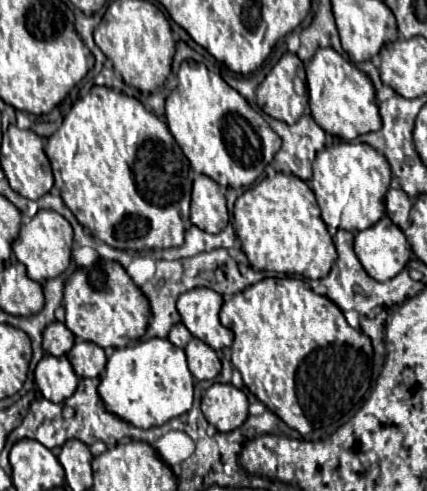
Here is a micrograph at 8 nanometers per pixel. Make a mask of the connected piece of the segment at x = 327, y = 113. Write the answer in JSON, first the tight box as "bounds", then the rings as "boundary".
{"bounds":[306,47,382,141],"boundary":[[[332,47],[318,49],[312,61],[306,65],[306,85],[312,117],[326,133],[344,141],[354,141],[358,135],[378,131],[382,127],[378,99],[370,77],[352,63],[348,63]]]}

